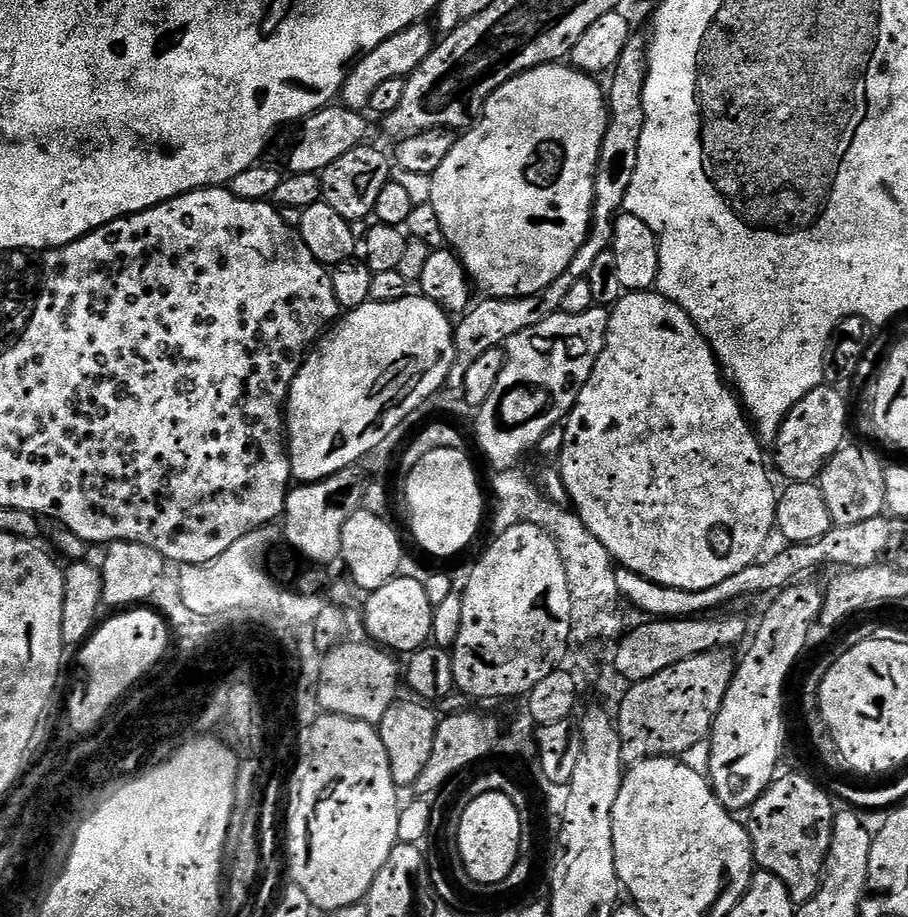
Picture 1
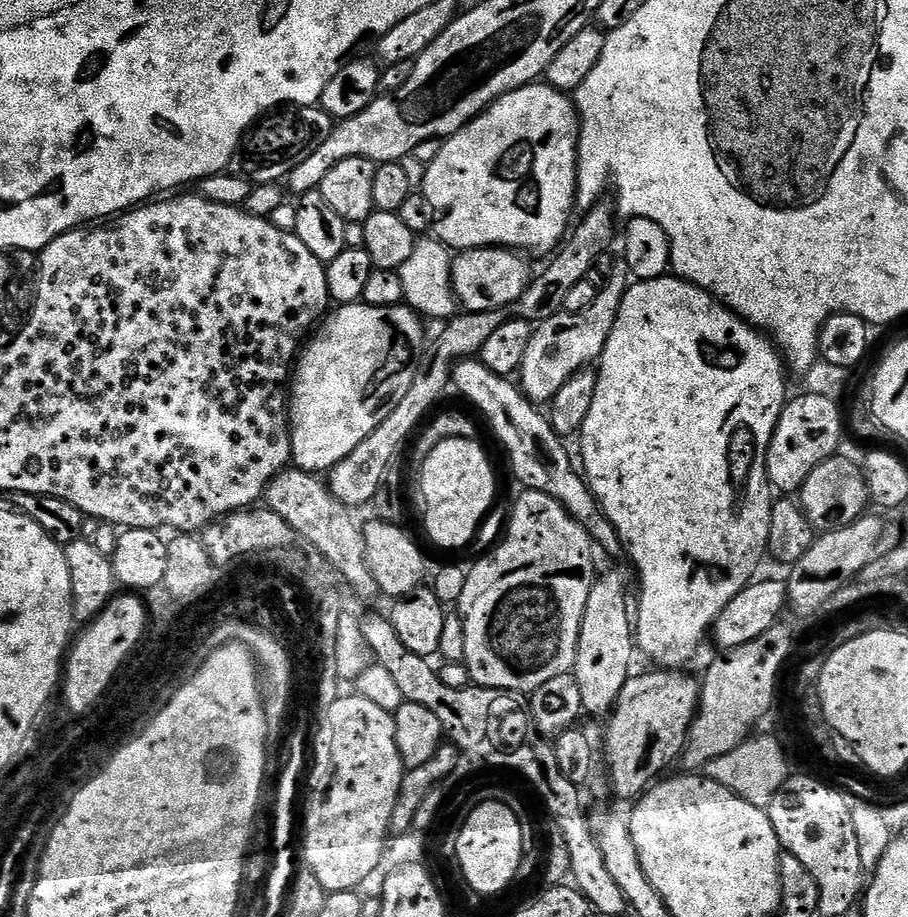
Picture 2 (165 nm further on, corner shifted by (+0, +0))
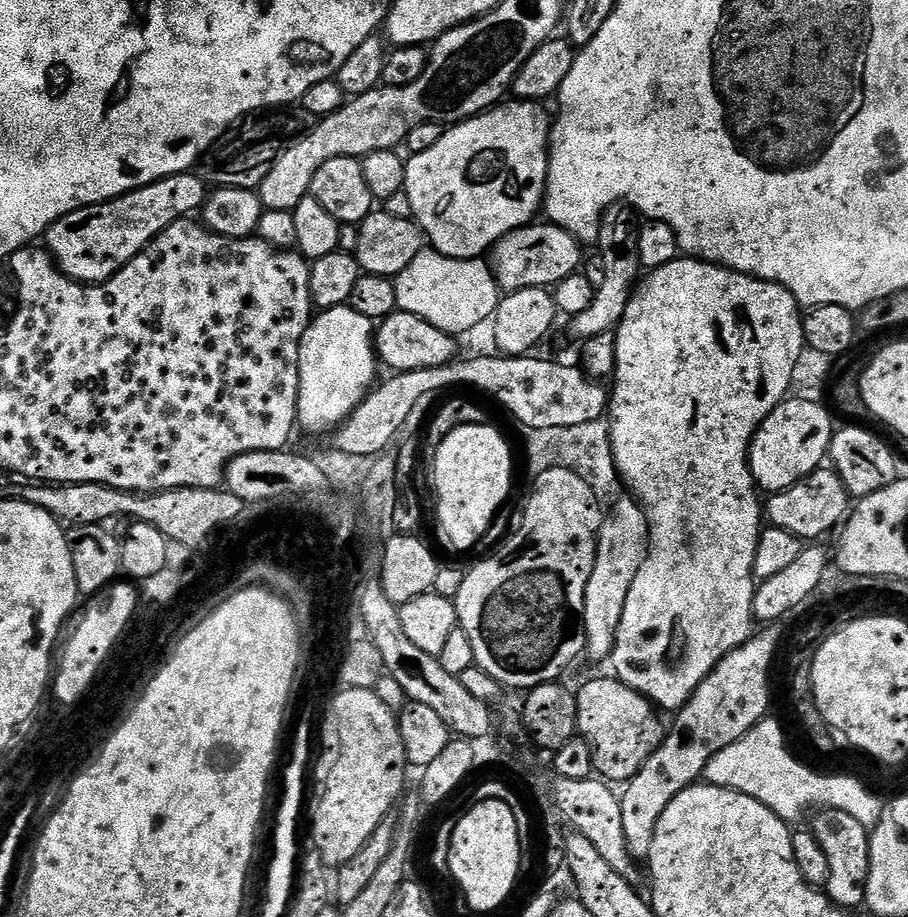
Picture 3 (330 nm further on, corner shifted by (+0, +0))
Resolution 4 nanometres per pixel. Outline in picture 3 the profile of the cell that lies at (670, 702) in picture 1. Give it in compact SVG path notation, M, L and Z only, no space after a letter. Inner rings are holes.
M608 676L588 680L578 688L576 731L586 746L590 746L596 767L595 775L613 785L623 786L634 778L634 774L638 774L646 758L658 750L666 735L666 724L660 721L661 713L644 695L621 680Z

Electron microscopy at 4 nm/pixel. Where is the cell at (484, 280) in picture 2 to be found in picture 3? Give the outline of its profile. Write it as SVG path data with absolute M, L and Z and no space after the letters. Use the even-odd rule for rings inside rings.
M533 222L523 228L515 228L491 249L490 267L505 293L527 288L551 289L558 282L562 282L562 278L581 271L585 249L580 241L567 228L560 228L551 222L540 223Z

